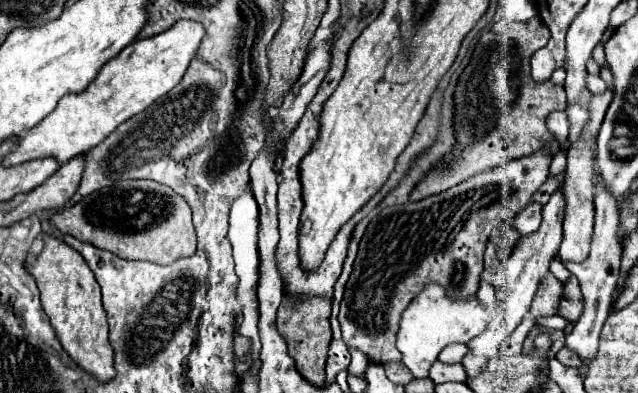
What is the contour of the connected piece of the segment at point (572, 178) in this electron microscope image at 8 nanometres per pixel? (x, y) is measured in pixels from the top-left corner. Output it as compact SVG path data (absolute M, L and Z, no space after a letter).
M612 85L602 93L594 95L594 99L588 105L590 121L580 135L576 143L570 145L568 149L568 165L566 165L566 177L560 185L560 191L564 193L564 239L560 245L560 259L564 261L576 261L582 263L590 255L590 243L592 243L592 233L594 233L594 156L595 143L594 139L598 135L598 129L602 125L602 119L606 115L608 105L612 103Z

